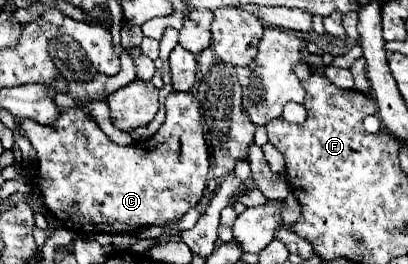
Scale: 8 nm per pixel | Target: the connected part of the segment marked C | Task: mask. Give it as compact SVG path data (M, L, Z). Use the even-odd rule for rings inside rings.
M170 92L166 96L166 120L152 136L152 148L144 144L118 146L80 108L60 112L56 124L34 124L34 148L38 152L37 186L43 203L58 222L74 232L134 232L142 226L160 226L182 218L204 196L210 154L204 140L200 104L192 92Z

